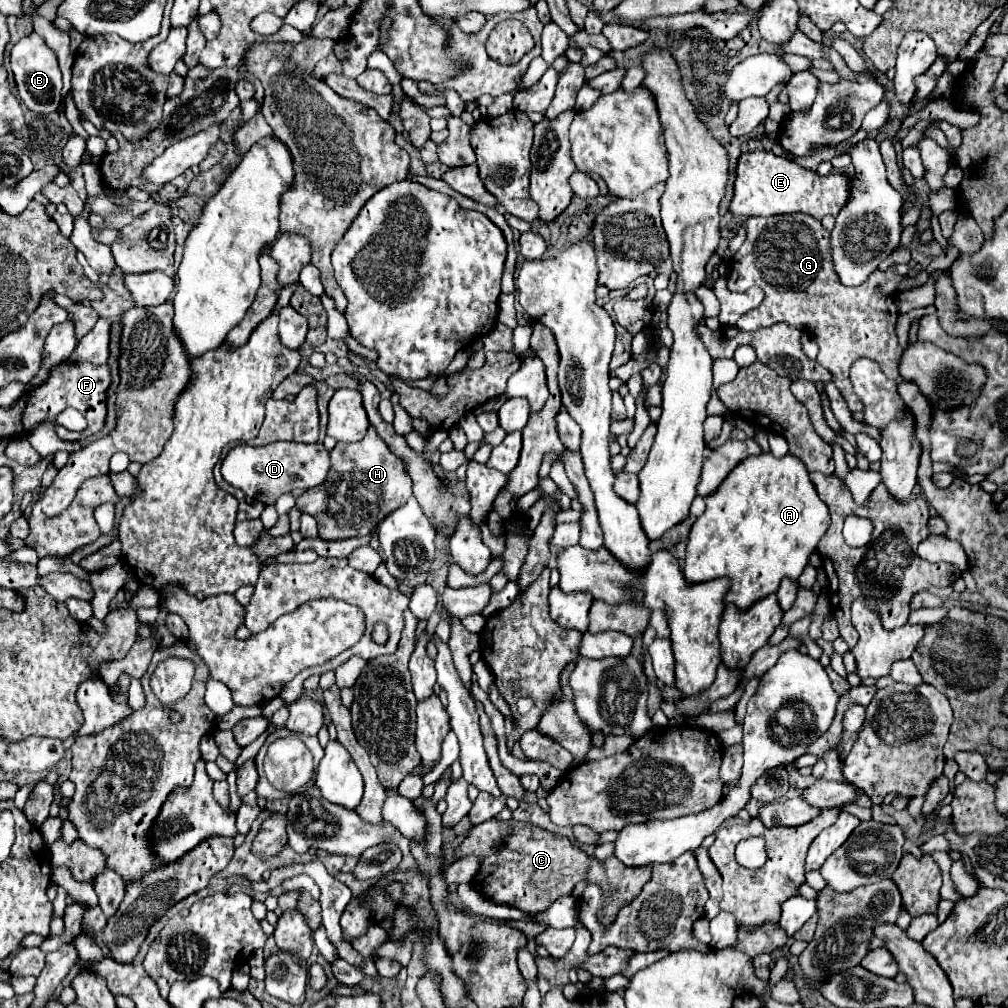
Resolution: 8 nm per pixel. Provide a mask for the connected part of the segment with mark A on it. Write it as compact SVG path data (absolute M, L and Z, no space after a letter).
M773 454L745 458L729 474L729 478L723 480L717 492L711 494L711 498L705 498L705 504L705 512L691 526L683 576L689 584L707 582L713 578L729 578L731 586L725 596L725 604L733 604L739 610L747 610L755 602L777 592L783 578L797 580L831 522L829 508L817 496L817 490L809 480L809 472L805 470L803 462L791 454L781 460L777 460Z

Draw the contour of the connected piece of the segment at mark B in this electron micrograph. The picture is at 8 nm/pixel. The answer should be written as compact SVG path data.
M31 32L31 34L23 36L13 46L13 50L11 50L11 70L15 74L19 96L29 110L39 112L39 114L49 114L49 112L55 112L59 108L61 70L57 66L57 56L37 32Z

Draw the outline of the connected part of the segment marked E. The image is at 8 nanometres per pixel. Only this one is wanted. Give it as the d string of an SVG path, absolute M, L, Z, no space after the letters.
M753 150L741 154L737 160L729 212L733 216L775 216L807 212L821 220L825 214L835 216L843 208L843 202L847 202L847 190L849 176L833 172L821 178L817 172L805 170L797 162L779 158L769 150Z

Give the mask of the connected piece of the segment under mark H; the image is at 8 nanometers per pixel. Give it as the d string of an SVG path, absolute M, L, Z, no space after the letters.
M369 426L363 440L355 444L337 442L331 452L331 468L325 482L303 492L295 506L317 520L319 538L343 540L367 536L379 522L383 522L383 518L387 518L387 514L405 506L411 496L411 478L407 478L403 464L387 450L387 444Z

